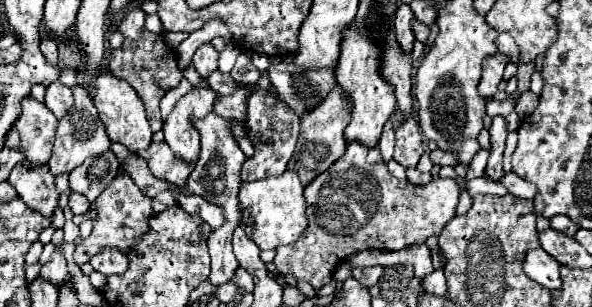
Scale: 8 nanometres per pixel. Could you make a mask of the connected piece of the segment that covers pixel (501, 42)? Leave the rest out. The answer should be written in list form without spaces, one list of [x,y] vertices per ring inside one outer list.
[[[501,33],[501,35],[497,37],[497,49],[499,49],[501,53],[509,55],[511,61],[517,65],[517,45],[515,45],[515,41],[513,41],[513,37],[511,37],[509,33]]]

